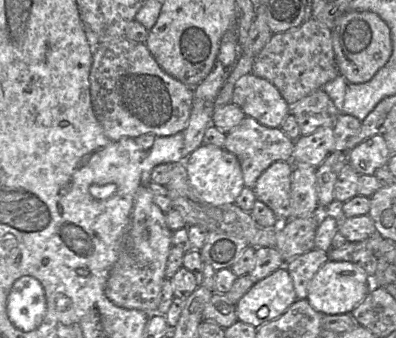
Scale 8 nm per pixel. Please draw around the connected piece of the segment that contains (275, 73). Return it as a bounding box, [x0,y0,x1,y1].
[252,17,339,106]

